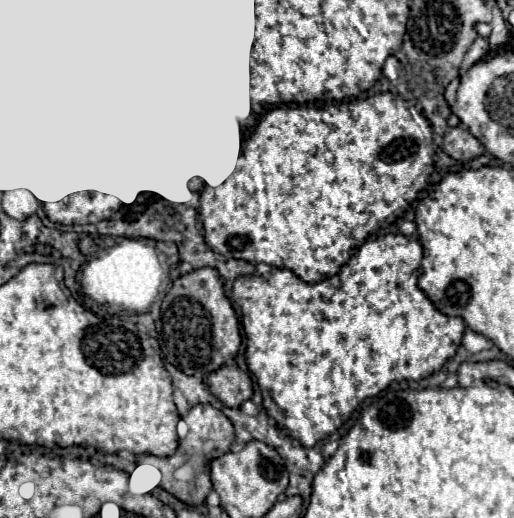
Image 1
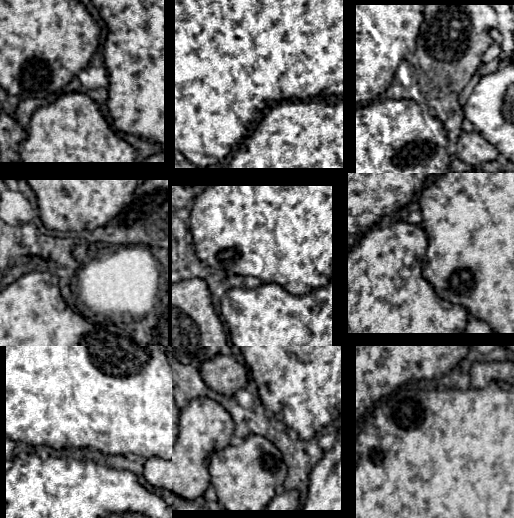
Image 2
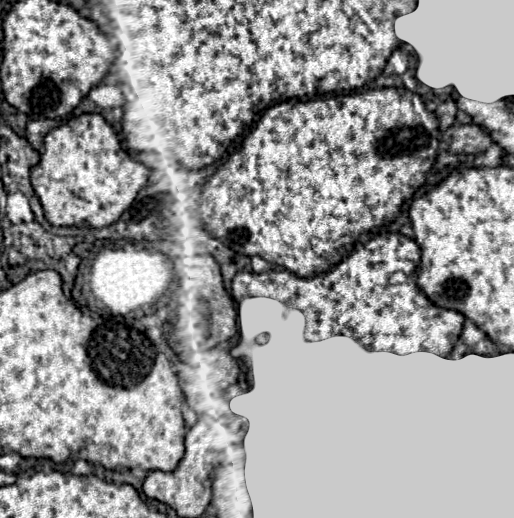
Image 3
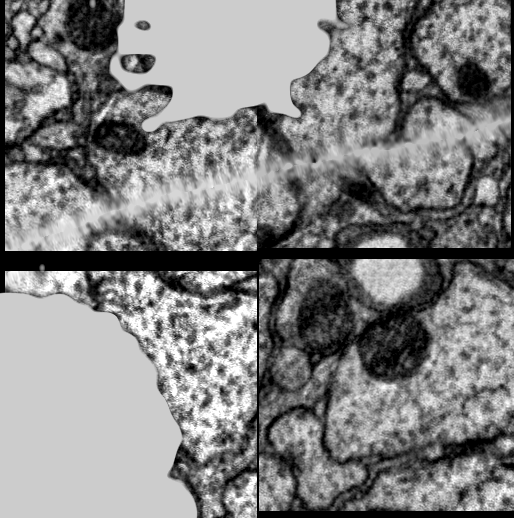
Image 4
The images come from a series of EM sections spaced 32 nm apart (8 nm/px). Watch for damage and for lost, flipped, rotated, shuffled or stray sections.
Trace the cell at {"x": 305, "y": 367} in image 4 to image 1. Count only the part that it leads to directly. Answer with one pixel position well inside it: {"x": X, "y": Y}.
{"x": 230, "y": 385}

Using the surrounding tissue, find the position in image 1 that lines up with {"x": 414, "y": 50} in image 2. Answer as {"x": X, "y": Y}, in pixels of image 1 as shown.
{"x": 401, "y": 46}

